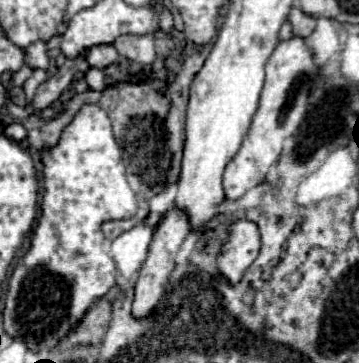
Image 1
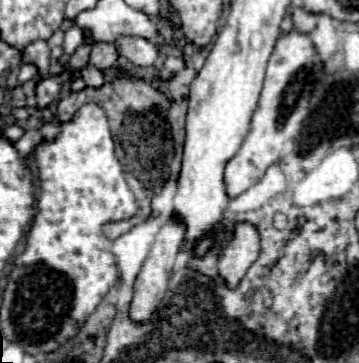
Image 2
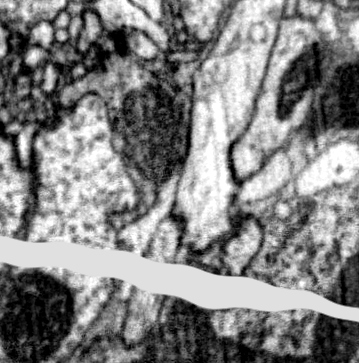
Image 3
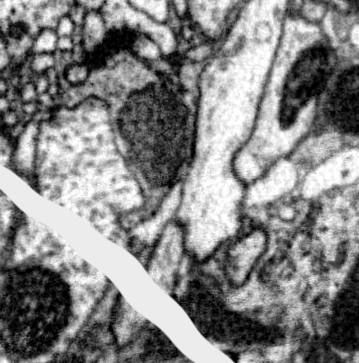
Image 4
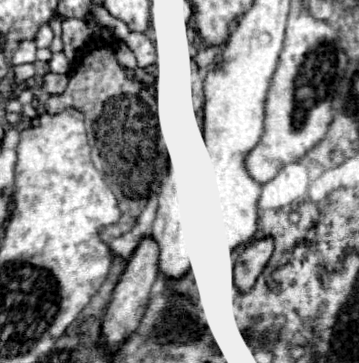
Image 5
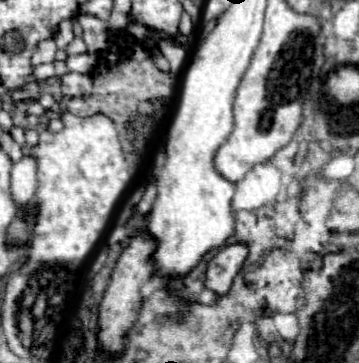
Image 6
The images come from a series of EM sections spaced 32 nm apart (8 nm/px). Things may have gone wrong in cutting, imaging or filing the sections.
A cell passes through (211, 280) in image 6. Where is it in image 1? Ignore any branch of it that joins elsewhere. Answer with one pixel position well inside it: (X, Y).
(239, 254)

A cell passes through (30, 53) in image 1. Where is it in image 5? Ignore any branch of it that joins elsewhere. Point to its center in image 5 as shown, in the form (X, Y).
(26, 53)

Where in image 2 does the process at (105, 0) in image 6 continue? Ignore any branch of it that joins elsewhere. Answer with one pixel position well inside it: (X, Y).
(81, 0)

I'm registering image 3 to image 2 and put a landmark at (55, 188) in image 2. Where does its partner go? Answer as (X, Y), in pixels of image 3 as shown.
(57, 181)

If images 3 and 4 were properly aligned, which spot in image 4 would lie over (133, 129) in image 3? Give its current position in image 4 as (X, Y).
(139, 132)

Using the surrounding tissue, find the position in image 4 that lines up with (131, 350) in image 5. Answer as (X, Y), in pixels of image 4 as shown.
(136, 357)

